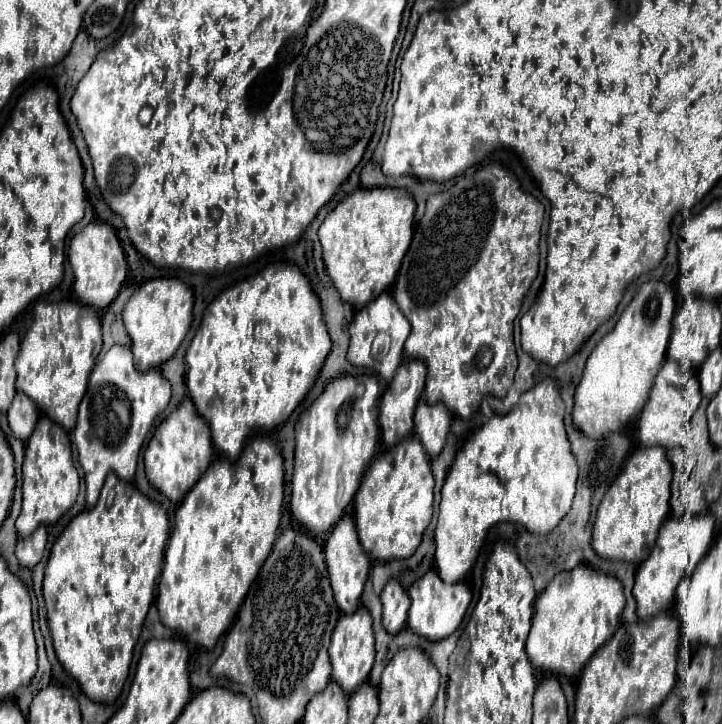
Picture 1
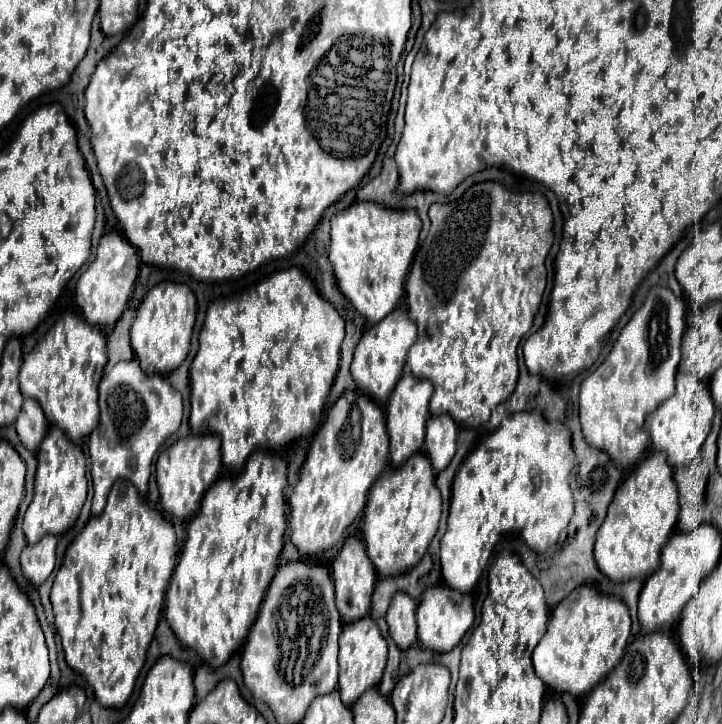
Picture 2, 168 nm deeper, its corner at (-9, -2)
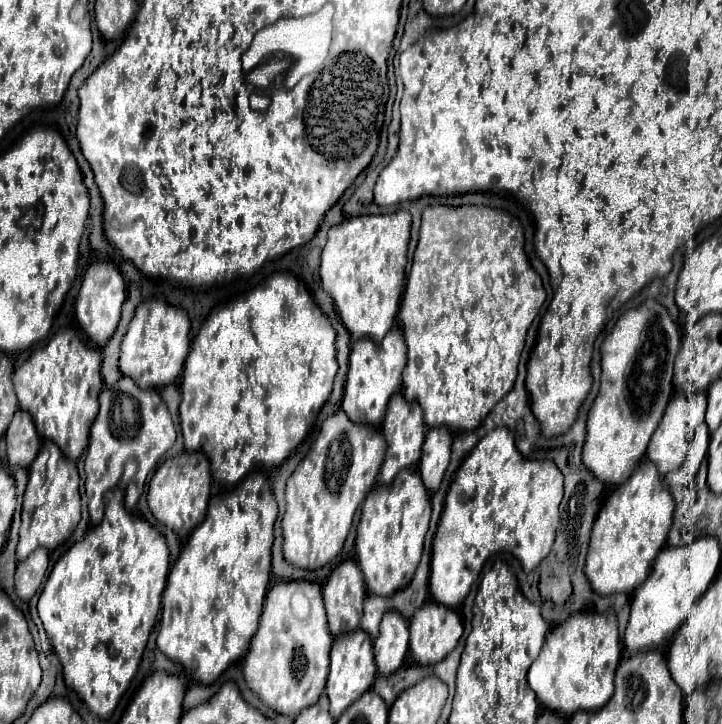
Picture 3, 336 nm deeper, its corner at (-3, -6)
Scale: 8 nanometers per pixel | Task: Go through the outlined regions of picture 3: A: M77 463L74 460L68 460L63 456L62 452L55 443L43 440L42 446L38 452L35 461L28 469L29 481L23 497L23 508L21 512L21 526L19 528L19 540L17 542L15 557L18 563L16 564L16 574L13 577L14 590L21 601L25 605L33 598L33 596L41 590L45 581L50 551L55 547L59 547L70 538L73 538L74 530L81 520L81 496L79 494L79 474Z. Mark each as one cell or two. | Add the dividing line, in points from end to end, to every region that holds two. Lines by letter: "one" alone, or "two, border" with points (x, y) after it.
A: two, border (48, 552), (43, 547), (37, 547), (25, 559), (18, 561)

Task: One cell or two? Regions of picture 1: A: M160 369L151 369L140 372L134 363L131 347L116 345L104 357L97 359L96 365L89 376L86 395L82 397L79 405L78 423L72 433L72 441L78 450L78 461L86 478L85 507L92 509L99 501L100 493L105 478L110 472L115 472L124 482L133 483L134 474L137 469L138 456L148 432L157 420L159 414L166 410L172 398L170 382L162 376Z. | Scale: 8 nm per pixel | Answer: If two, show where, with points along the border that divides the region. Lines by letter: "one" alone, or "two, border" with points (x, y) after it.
A: one

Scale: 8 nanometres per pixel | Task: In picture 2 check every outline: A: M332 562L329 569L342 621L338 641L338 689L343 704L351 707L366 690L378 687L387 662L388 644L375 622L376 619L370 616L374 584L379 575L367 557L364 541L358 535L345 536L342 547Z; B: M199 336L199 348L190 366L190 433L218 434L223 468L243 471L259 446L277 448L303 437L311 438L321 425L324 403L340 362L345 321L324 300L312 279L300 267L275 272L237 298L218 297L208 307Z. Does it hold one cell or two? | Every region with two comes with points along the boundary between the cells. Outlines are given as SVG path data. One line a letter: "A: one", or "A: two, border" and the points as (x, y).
A: two, border (369, 615), (351, 622), (342, 623)
B: one

